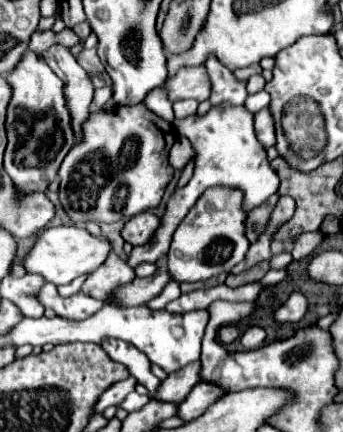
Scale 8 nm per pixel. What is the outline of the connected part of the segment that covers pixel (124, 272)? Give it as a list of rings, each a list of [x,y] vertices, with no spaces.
[[[110,253],[110,257],[88,275],[86,283],[82,285],[82,293],[100,301],[108,301],[114,293],[114,287],[122,287],[132,279],[136,279],[134,269],[128,267],[116,253]]]

